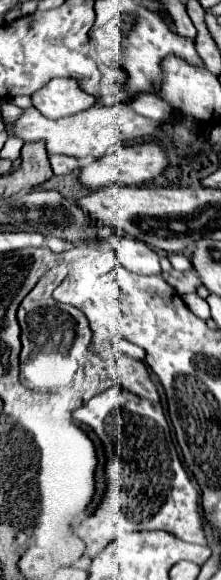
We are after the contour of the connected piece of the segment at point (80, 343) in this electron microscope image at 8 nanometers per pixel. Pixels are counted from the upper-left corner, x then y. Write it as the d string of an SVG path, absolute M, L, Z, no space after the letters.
M65 263L49 269L17 309L17 319L21 325L21 343L23 343L21 349L23 385L27 385L33 391L41 391L41 385L45 385L47 389L53 387L59 389L59 385L67 387L73 391L77 399L77 407L81 407L91 397L113 385L121 385L145 399L159 401L159 391L143 361L123 353L117 353L117 361L115 361L115 355L111 351L99 355L89 351L91 327L83 311L71 305L57 303L53 299L55 287L67 277L67 273L69 267Z

